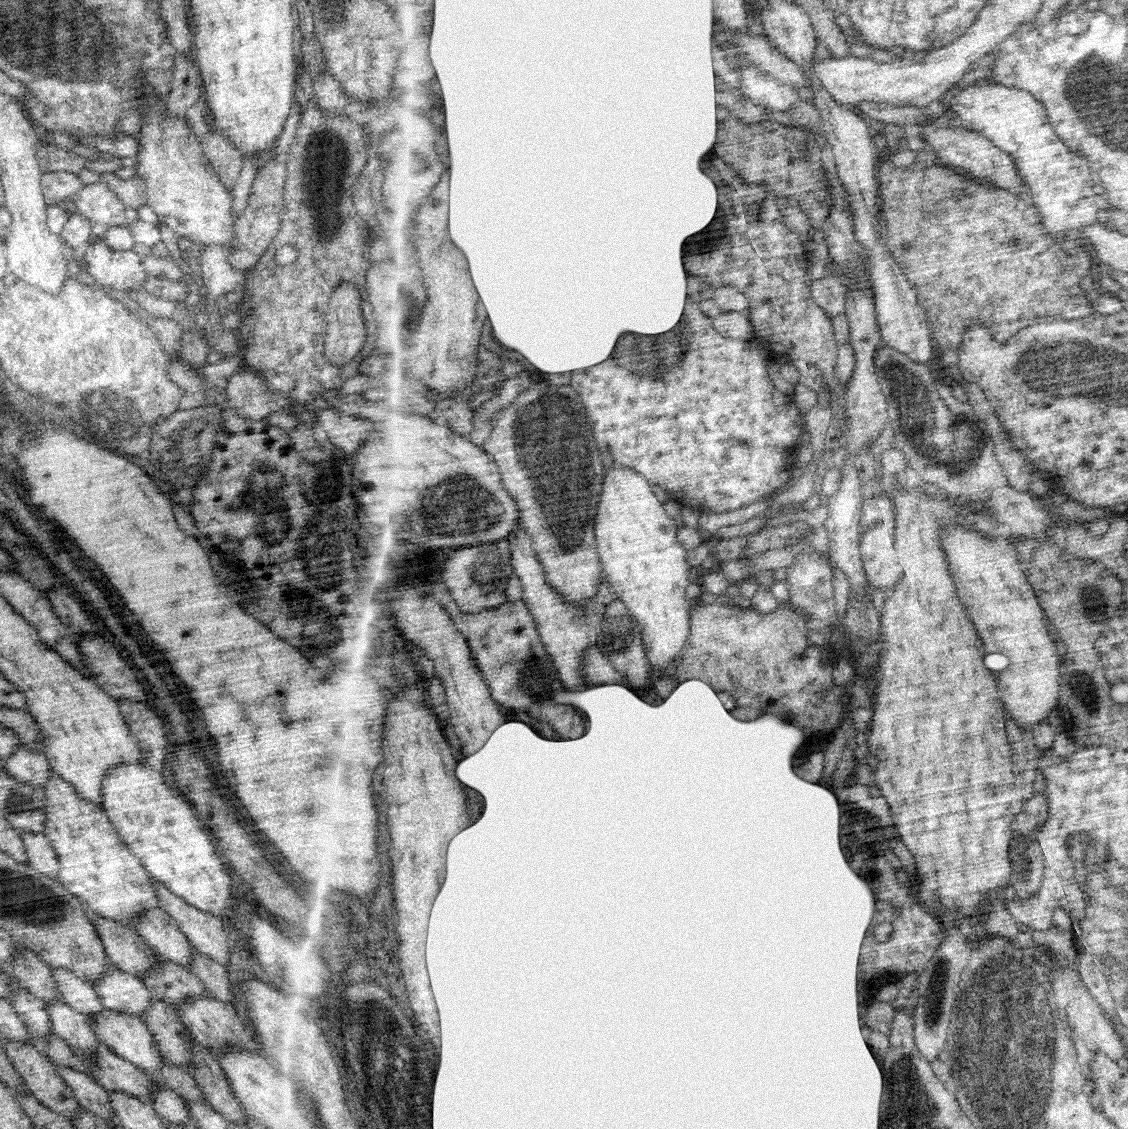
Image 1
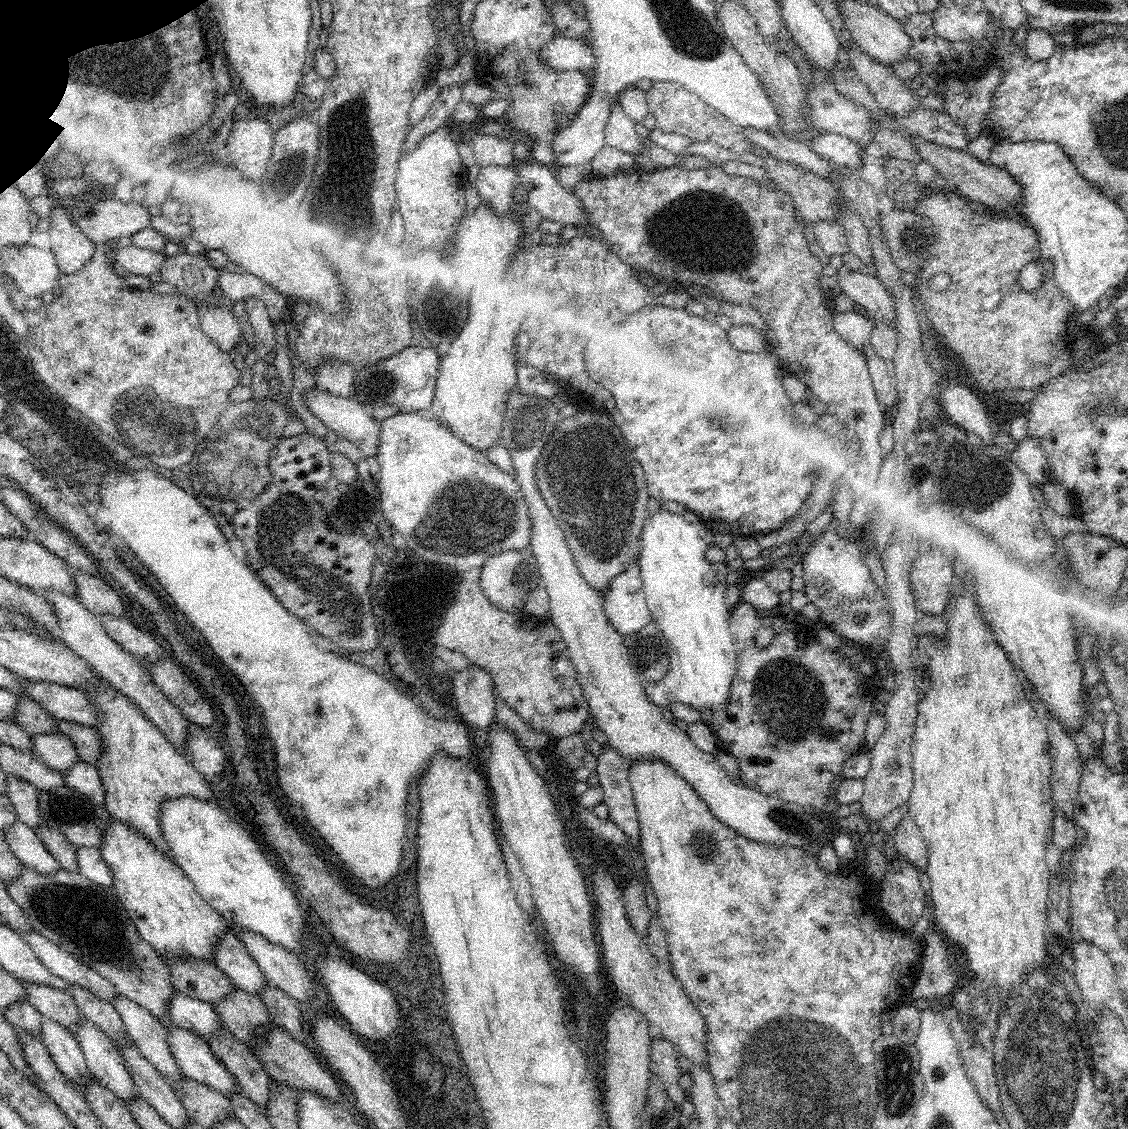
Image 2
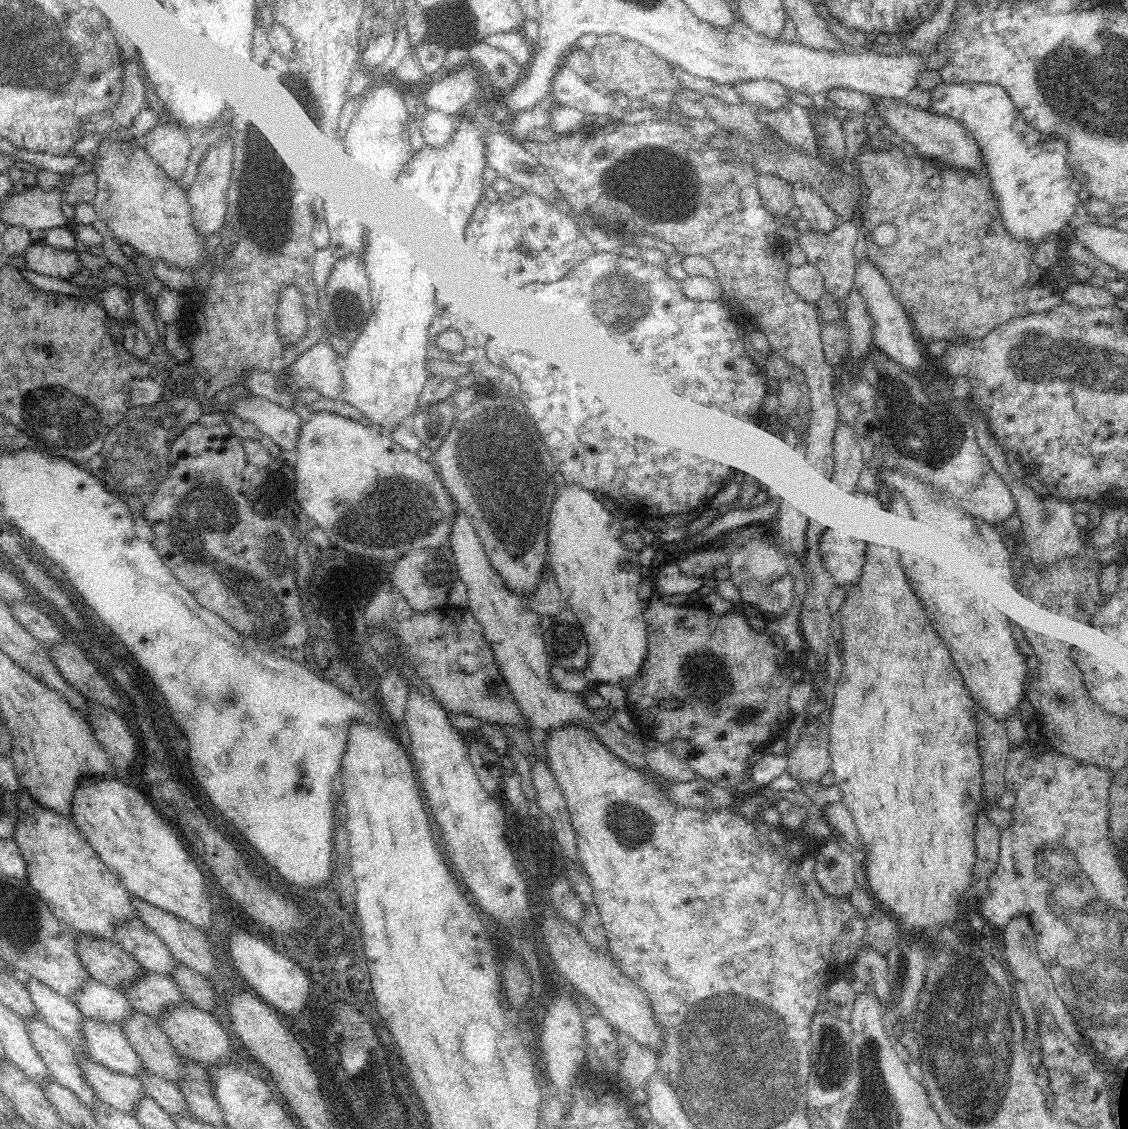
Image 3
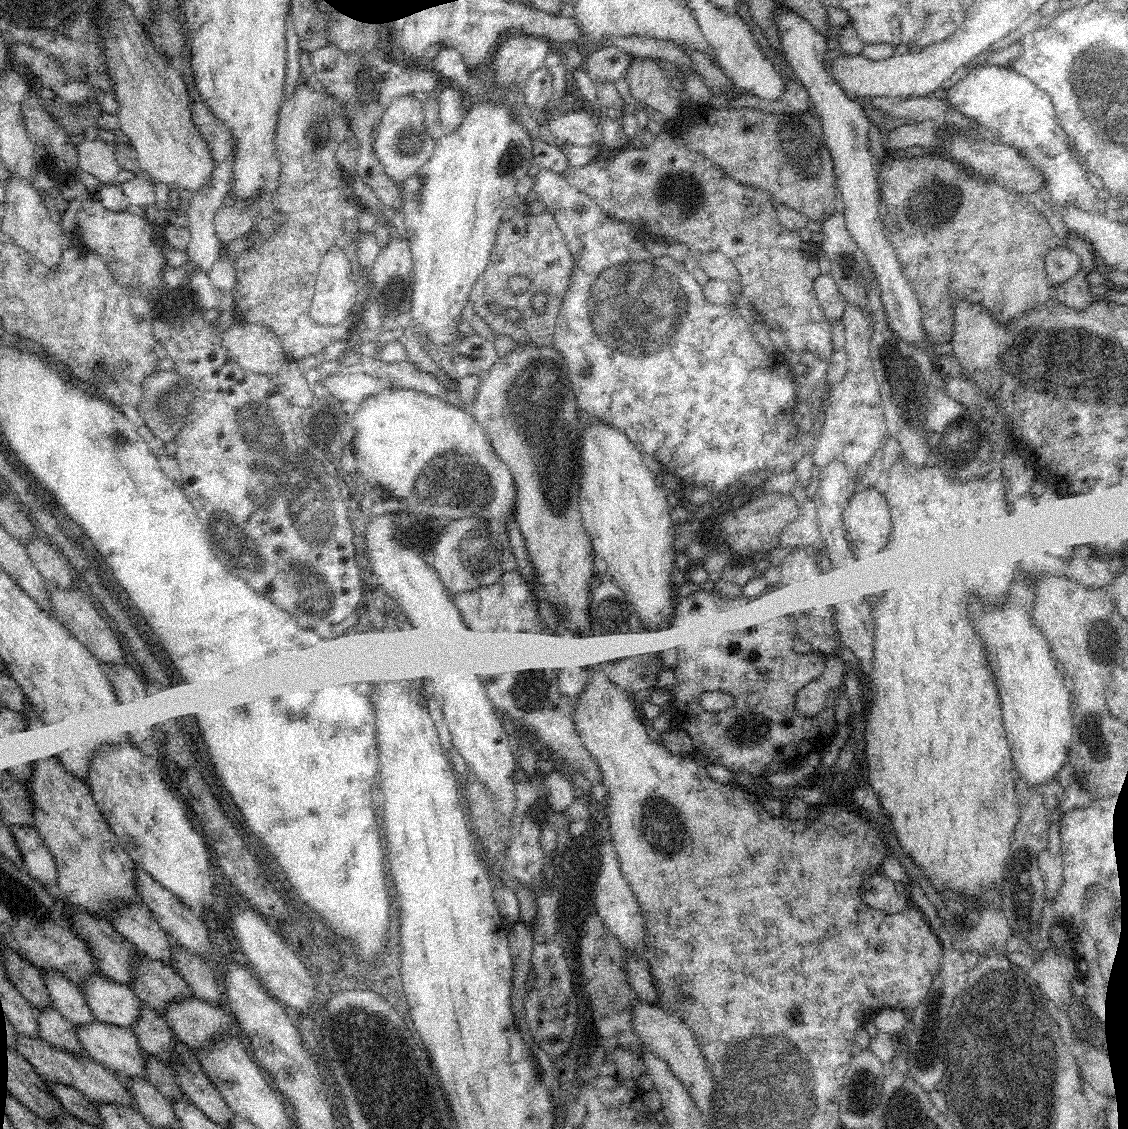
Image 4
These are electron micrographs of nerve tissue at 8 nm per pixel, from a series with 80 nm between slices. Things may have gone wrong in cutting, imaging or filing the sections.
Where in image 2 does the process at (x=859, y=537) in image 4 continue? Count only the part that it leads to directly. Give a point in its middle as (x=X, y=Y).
(x=932, y=578)

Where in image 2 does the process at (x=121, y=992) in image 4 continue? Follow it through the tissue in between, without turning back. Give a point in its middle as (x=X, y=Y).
(x=186, y=1013)

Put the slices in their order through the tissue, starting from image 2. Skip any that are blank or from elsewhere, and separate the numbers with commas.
2, 3, 1, 4

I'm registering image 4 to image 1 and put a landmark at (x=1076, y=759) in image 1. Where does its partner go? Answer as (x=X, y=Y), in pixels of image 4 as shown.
(x=1085, y=803)

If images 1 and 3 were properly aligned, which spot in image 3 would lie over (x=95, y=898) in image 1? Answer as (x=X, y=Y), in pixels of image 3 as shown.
(x=57, y=898)

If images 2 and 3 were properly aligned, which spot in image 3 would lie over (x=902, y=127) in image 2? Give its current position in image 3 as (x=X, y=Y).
(x=846, y=77)

